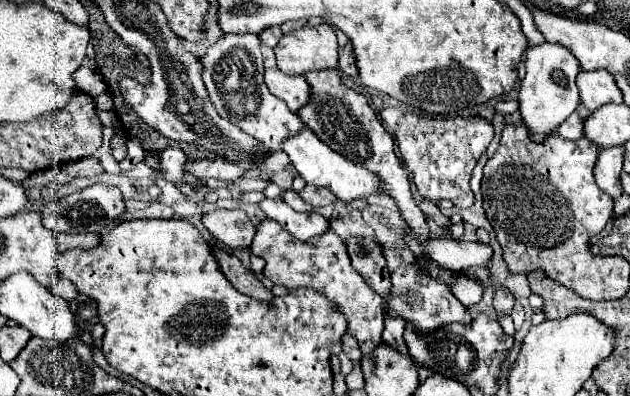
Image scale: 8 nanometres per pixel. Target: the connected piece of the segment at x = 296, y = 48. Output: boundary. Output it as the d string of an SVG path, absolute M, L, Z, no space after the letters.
M327 23L317 27L305 25L283 35L275 47L275 55L279 69L289 75L305 75L309 71L333 69L339 65L337 37Z

